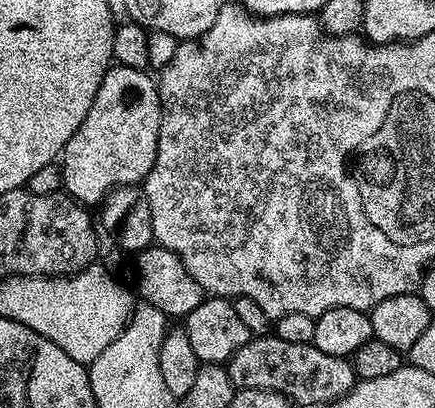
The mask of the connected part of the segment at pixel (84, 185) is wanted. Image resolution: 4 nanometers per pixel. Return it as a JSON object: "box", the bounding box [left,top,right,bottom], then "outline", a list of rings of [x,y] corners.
{"box":[59,64,161,207],"outline":[[[114,64],[103,75],[99,91],[95,91],[95,103],[91,103],[87,119],[79,123],[79,131],[75,131],[73,138],[65,144],[59,158],[61,184],[64,192],[86,207],[100,206],[106,195],[120,185],[140,186],[155,163],[161,122],[161,100],[157,94],[157,82],[152,76],[149,78],[149,75],[144,69]]]}

